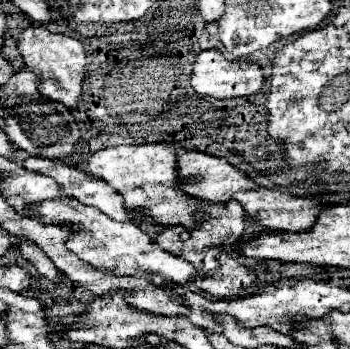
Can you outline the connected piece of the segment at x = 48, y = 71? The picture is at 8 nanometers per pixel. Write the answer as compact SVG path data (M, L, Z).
M27 27L17 37L17 49L25 65L37 73L41 95L45 95L47 99L59 101L67 107L75 107L79 103L87 53L77 39L61 35L61 33L51 33L45 27Z

